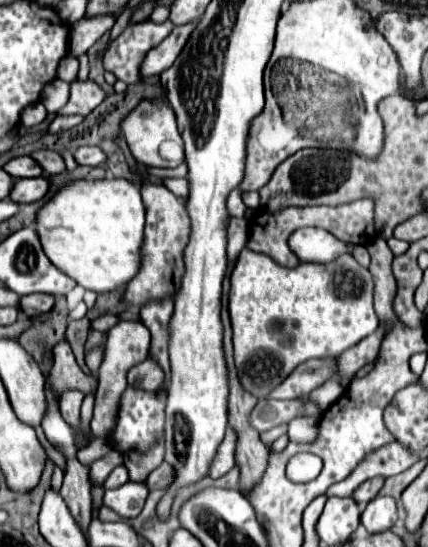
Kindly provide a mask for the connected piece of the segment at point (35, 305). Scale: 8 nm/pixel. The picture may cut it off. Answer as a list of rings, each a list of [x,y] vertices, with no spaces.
[[[25,295],[19,299],[19,309],[27,315],[27,317],[35,317],[35,315],[43,315],[49,313],[55,307],[55,299],[51,295]]]

